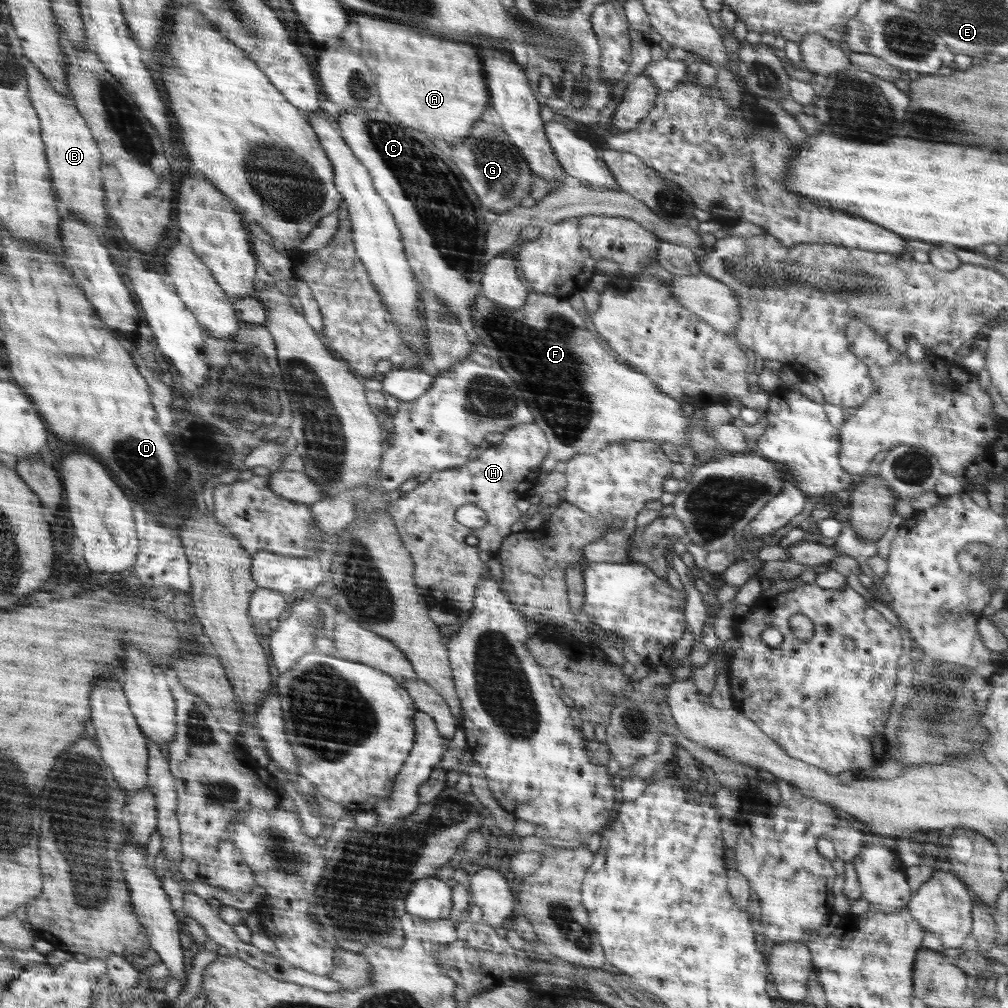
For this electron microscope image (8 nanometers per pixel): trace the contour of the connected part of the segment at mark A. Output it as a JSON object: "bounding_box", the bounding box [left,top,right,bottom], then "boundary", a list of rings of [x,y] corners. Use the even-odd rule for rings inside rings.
{"bounding_box":[352,14,491,144],"boundary":[[[354,14],[356,18],[352,20],[358,24],[361,40],[359,55],[375,74],[383,109],[398,122],[430,136],[436,134],[434,138],[442,138],[448,144],[456,144],[460,138],[468,136],[468,130],[482,116],[491,99],[476,50],[470,44],[428,32],[414,32],[390,20]]]}

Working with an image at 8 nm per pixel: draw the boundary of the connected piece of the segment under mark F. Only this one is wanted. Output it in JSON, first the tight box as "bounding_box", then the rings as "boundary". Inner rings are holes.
{"bounding_box":[471,292,693,476],"boundary":[[[481,292],[474,297],[473,305],[471,306],[471,320],[473,324],[474,334],[478,336],[478,340],[482,342],[482,345],[486,346],[490,351],[490,357],[500,362],[499,366],[502,370],[510,370],[510,374],[514,374],[514,383],[518,388],[521,388],[522,392],[526,394],[526,398],[530,398],[530,408],[534,412],[536,418],[535,423],[543,431],[545,431],[545,437],[549,443],[549,456],[542,462],[542,472],[544,476],[554,471],[556,462],[570,461],[577,455],[594,454],[604,450],[610,442],[616,441],[656,441],[657,443],[672,443],[677,448],[684,446],[691,448],[689,440],[686,437],[687,428],[691,425],[693,415],[685,417],[683,414],[683,406],[678,399],[673,398],[672,395],[668,395],[662,392],[658,384],[654,383],[654,380],[650,379],[650,376],[645,372],[638,371],[636,367],[630,367],[630,364],[622,362],[618,356],[615,356],[611,350],[606,346],[603,338],[595,333],[594,330],[590,330],[590,318],[586,318],[586,314],[579,314],[578,310],[574,309],[574,302],[569,302],[567,298],[556,297],[550,294],[544,294],[542,292],[529,292],[526,297],[525,303],[520,305],[517,309],[511,309],[508,307],[500,306],[497,302],[489,299]]]}

